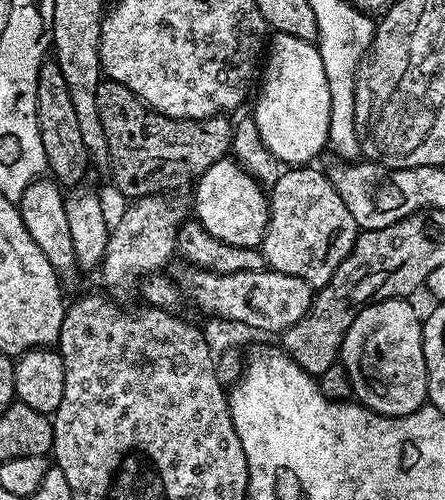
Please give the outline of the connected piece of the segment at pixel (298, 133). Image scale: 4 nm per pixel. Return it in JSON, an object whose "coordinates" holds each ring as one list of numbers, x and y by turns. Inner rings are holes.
{"coordinates":[[275,32,268,43,259,87,252,116,264,145,284,165,302,167,313,162,310,160,327,146,330,123,330,90,317,46,311,41]]}

